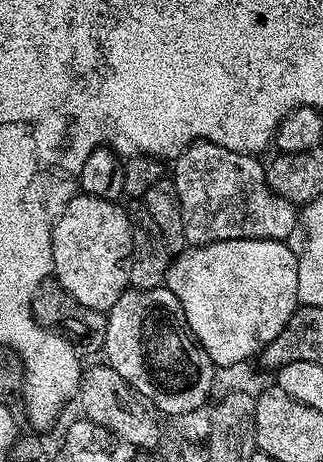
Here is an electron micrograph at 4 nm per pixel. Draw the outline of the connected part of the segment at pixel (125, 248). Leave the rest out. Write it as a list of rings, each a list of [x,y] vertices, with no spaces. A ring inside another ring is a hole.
[[[78,192],[53,225],[53,272],[52,276],[83,307],[108,311],[123,295],[129,285],[129,256],[133,250],[133,229],[129,226],[126,206],[116,201],[99,199],[95,195]]]

